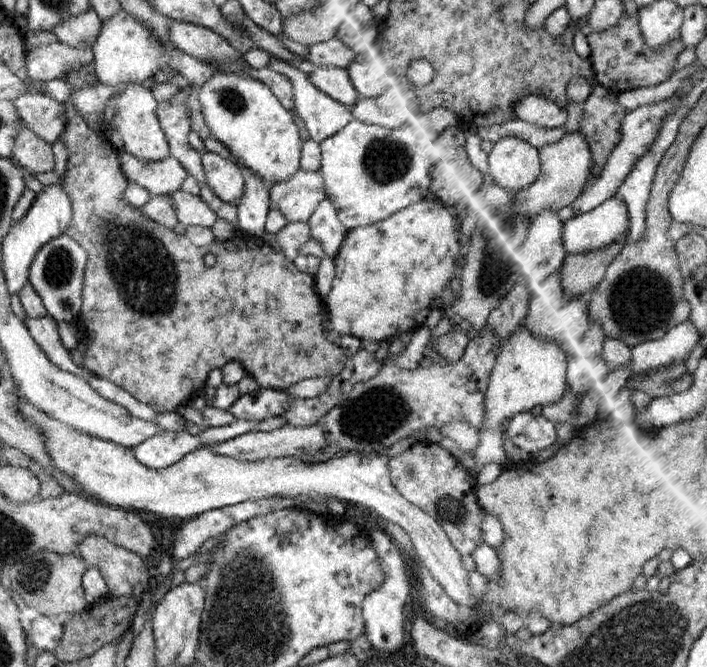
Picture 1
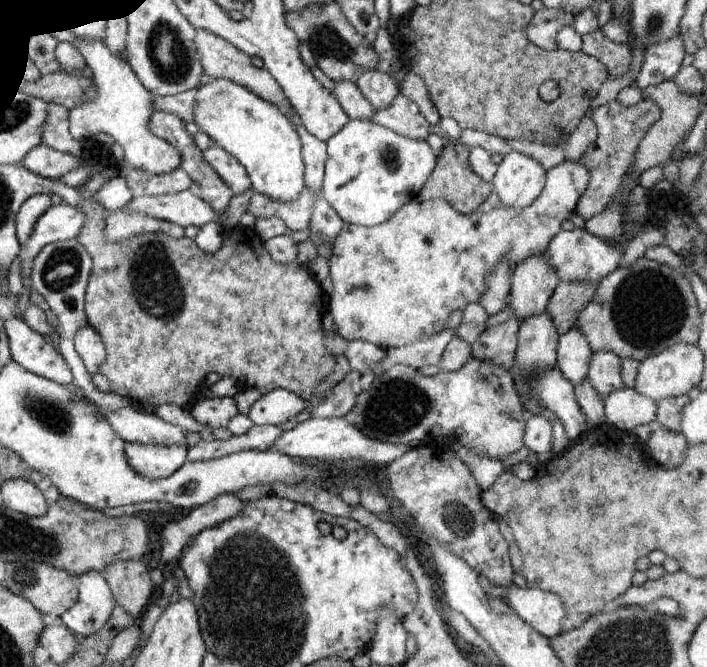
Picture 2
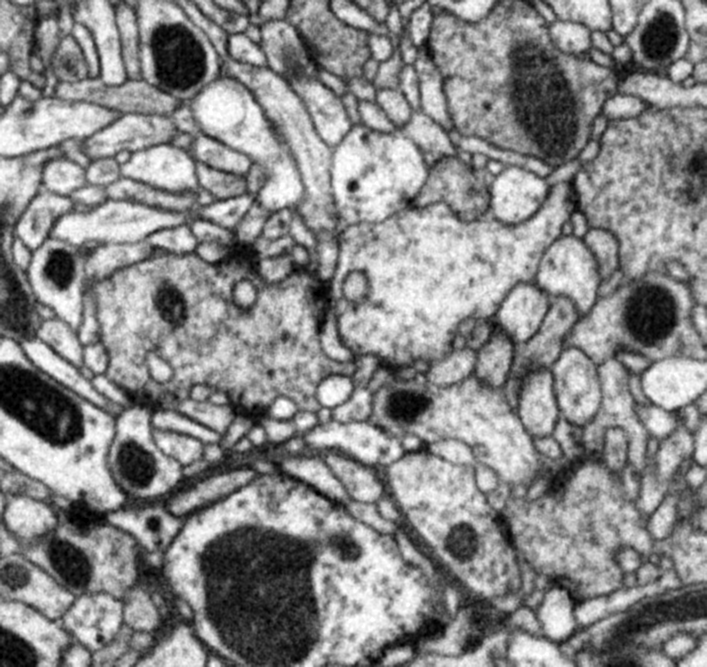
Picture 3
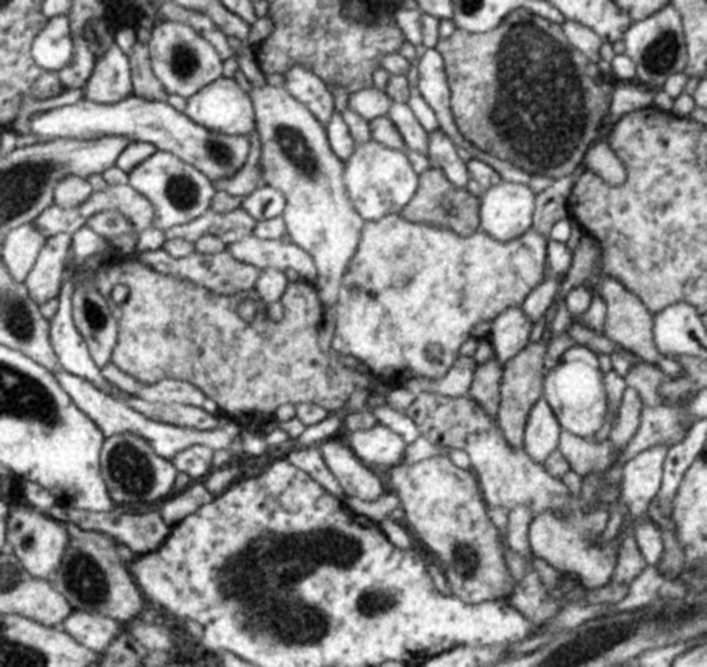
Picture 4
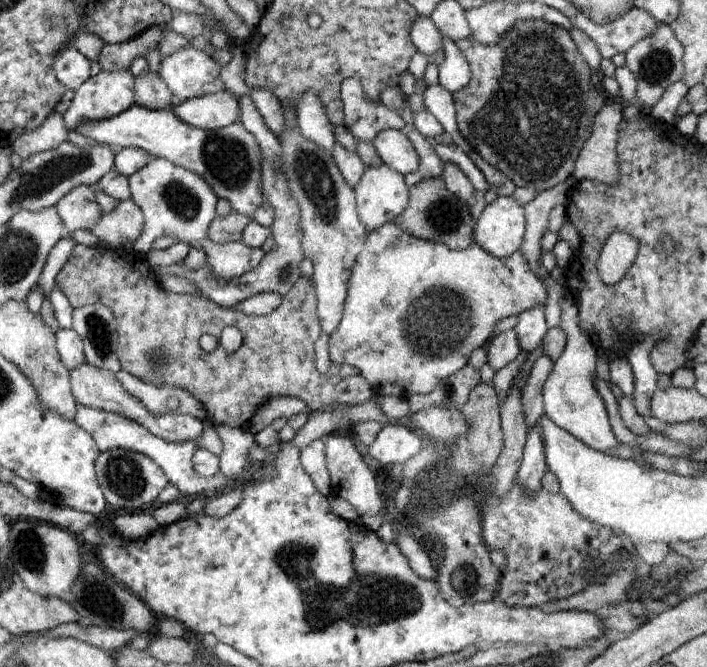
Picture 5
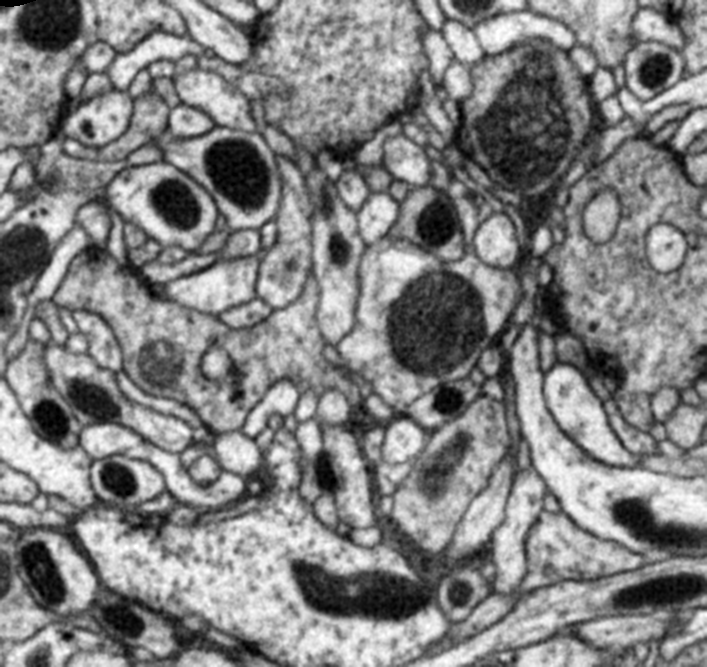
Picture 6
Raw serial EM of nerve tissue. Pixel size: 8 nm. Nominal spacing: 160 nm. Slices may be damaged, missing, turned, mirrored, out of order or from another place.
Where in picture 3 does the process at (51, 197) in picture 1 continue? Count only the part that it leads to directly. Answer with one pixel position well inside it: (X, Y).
(115, 222)

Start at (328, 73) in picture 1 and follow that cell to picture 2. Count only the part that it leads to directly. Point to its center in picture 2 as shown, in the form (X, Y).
(350, 97)

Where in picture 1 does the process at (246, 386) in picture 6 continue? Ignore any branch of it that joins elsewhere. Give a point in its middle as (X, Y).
(156, 320)

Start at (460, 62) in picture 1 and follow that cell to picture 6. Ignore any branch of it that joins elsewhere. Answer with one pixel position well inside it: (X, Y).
(530, 110)

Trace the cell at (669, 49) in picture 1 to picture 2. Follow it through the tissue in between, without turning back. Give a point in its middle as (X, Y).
(617, 58)

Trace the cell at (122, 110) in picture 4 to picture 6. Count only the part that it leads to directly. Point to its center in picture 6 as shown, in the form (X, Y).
(239, 169)

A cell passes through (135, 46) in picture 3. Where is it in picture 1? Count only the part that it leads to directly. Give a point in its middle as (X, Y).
(105, 4)

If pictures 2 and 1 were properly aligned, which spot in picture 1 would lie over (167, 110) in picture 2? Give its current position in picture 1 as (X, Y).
(169, 113)

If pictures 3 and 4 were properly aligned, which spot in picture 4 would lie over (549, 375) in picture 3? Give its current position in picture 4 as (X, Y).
(549, 375)

